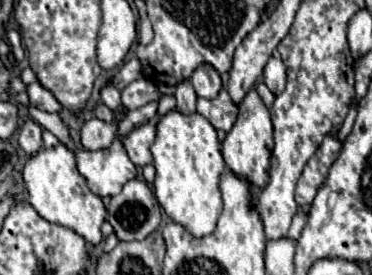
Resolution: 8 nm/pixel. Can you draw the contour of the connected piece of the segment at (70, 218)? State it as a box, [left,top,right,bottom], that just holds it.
[22,143,106,247]

